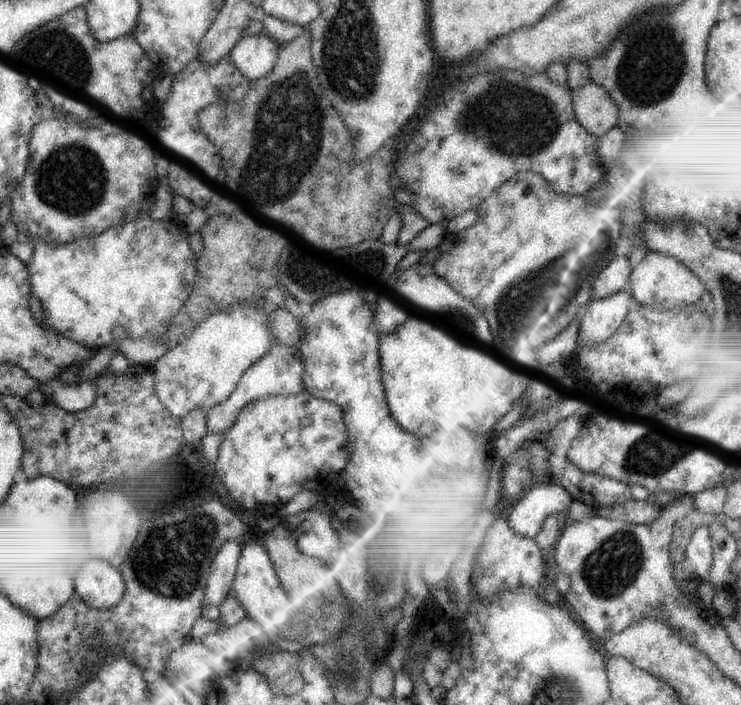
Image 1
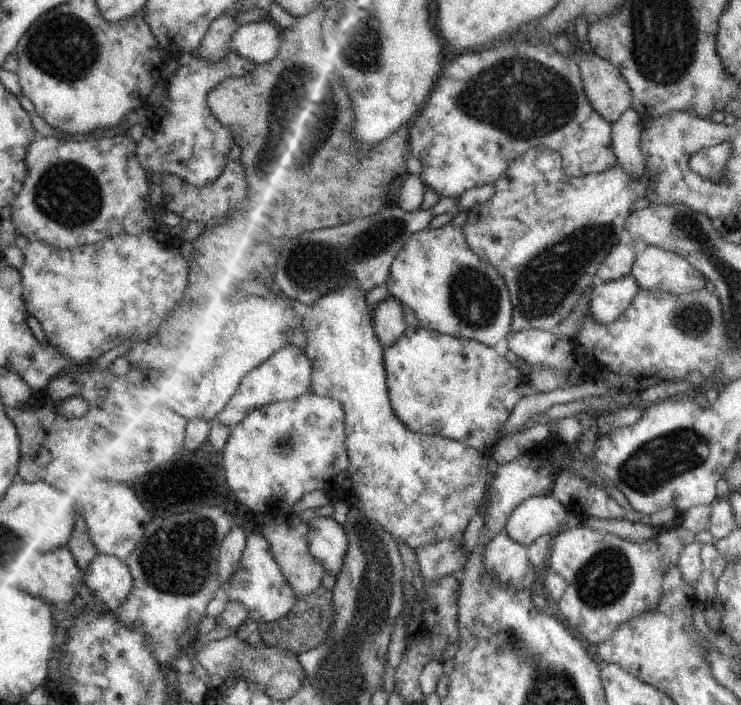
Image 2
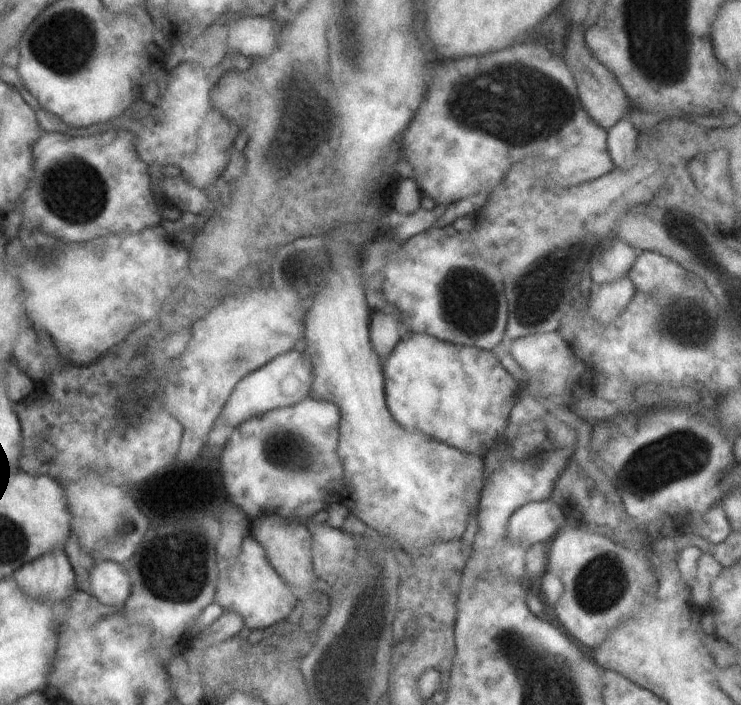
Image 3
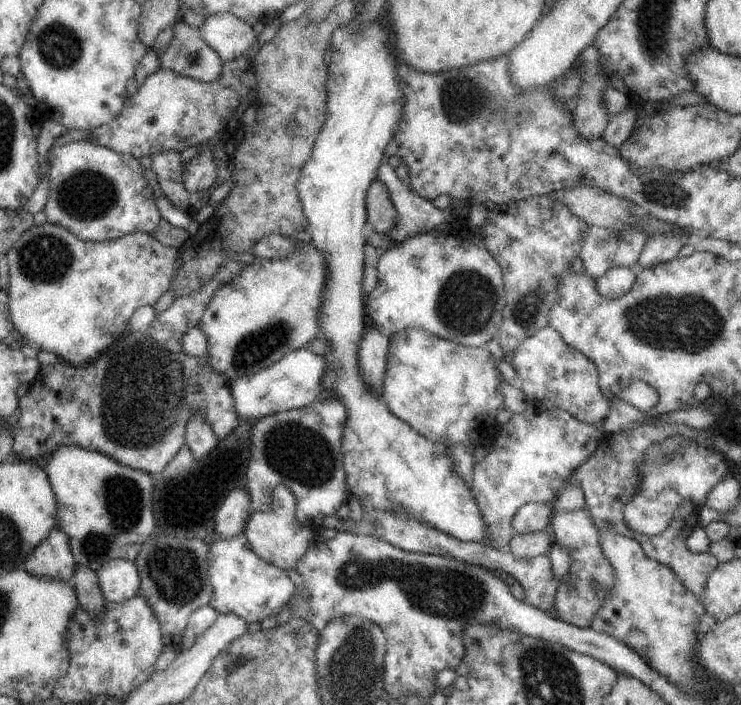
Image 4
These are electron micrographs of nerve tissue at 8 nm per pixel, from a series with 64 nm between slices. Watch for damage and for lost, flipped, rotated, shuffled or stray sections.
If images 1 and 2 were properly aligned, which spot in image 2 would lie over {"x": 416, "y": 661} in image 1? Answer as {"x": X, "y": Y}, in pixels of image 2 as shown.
{"x": 410, "y": 669}

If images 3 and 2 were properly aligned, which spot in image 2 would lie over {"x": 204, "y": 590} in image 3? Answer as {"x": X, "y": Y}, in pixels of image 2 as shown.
{"x": 207, "y": 585}

